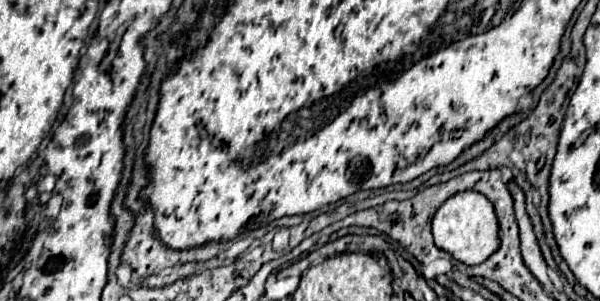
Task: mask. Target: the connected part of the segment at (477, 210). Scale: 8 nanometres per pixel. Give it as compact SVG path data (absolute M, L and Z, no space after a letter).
M459 192L443 202L433 216L435 246L449 252L455 260L475 266L485 262L495 250L499 250L499 222L493 204L479 192Z

